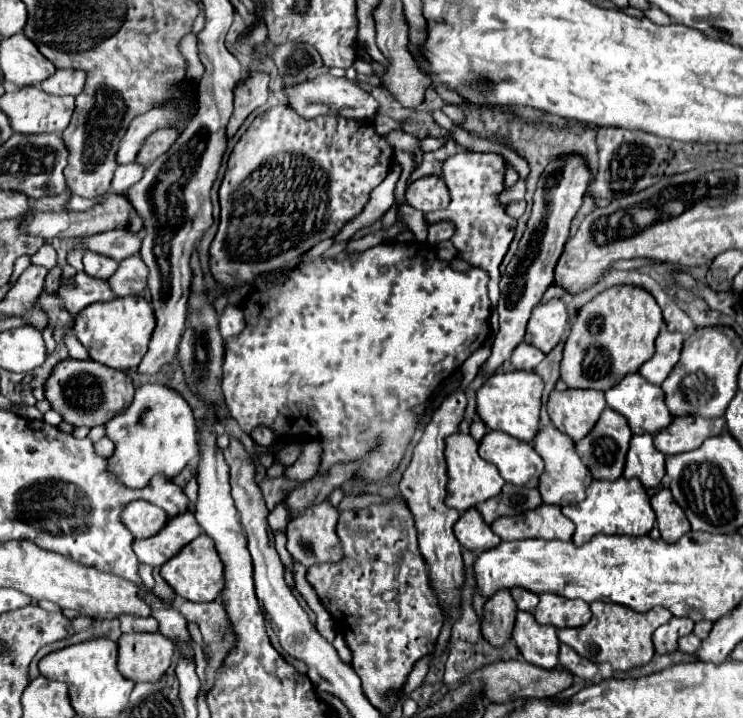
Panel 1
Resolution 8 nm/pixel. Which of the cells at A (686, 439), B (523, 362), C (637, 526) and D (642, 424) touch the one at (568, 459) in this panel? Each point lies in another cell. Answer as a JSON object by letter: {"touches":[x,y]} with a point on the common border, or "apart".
{"A":"apart","B":"apart","C":{"touches":[583,499]},"D":"apart"}

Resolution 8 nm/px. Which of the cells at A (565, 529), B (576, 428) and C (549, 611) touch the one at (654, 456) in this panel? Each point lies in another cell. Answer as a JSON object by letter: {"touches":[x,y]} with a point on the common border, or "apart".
{"A":"apart","B":"apart","C":"apart"}

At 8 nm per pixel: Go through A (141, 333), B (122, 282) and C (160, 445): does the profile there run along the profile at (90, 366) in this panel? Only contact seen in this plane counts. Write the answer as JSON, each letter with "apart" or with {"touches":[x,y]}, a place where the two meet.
{"A":{"touches":[108,365]},"B":"apart","C":{"touches":[124,410]}}

